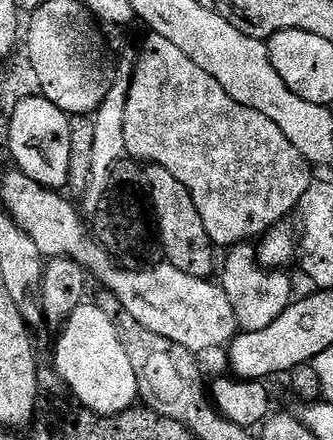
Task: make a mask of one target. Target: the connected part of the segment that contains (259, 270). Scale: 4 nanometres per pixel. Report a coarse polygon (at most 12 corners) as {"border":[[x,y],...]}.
{"border":[[233,245],[220,286],[242,332],[262,330],[295,295],[263,268],[255,245]]}

